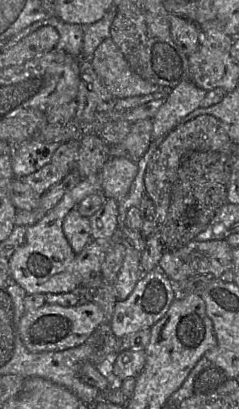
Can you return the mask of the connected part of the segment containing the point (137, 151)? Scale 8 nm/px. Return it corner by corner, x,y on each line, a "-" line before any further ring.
143,119
131,124
128,135
120,143
110,146
110,158
127,158
137,163
152,142
152,130
152,119

